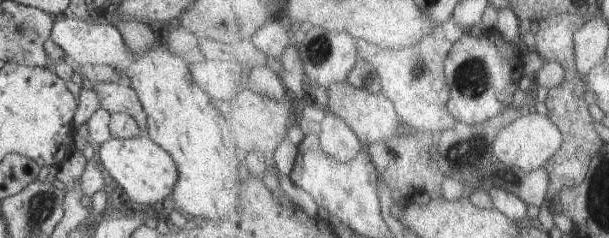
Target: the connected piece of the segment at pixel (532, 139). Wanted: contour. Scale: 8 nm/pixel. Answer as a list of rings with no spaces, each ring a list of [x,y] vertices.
[[[537,111],[532,112],[502,129],[495,140],[495,156],[504,164],[532,172],[542,168],[562,148],[564,144],[562,134],[563,129],[552,120],[549,114],[542,115]]]

